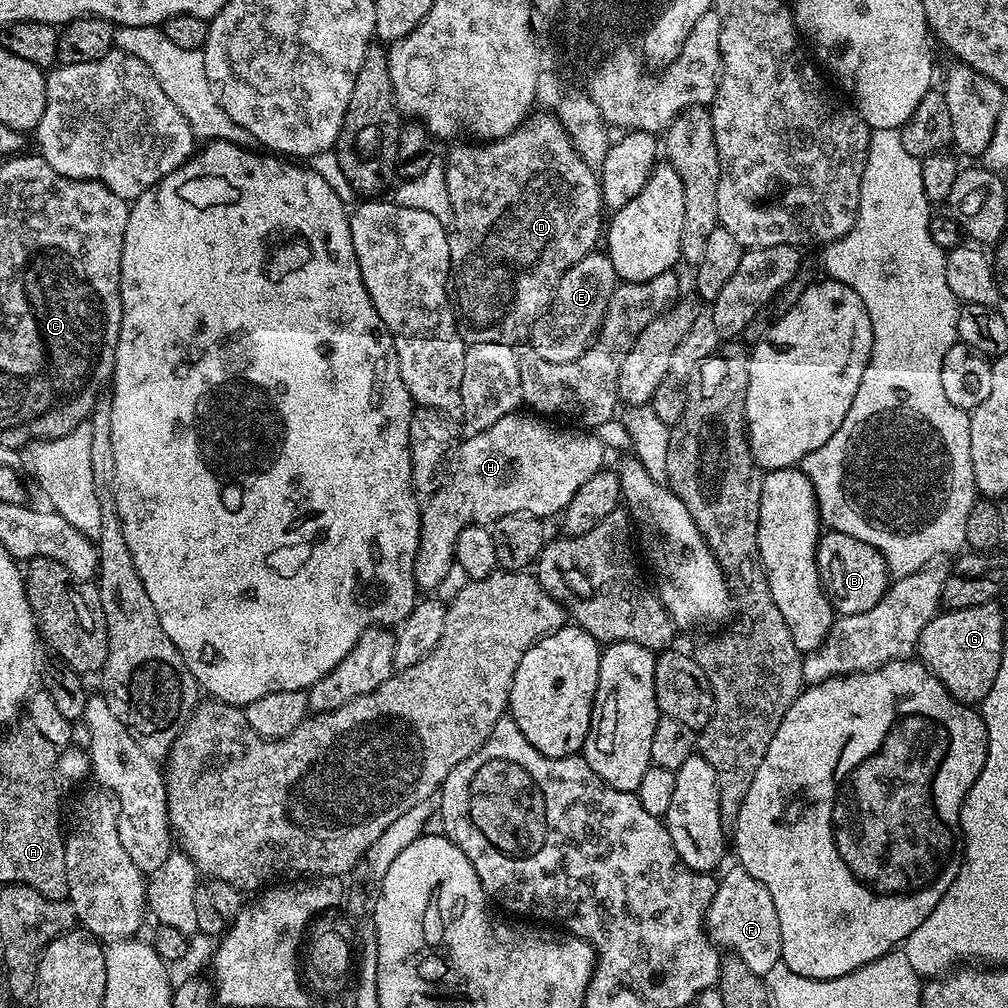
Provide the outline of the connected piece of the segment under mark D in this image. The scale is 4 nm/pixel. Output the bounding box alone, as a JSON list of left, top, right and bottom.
[443,114,602,345]

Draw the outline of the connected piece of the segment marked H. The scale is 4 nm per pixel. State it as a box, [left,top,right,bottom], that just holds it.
[414,410,605,590]

